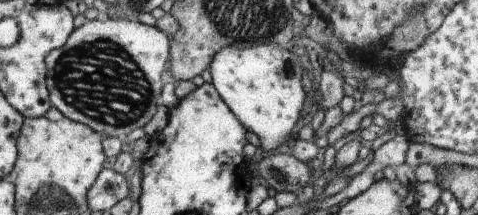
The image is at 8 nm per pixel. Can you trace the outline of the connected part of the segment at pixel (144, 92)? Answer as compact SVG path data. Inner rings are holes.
M102 18L88 20L74 28L67 40L46 54L45 82L49 102L64 117L87 125L102 137L123 139L134 129L144 127L160 105L159 92L169 60L169 39L164 32L137 20Z

